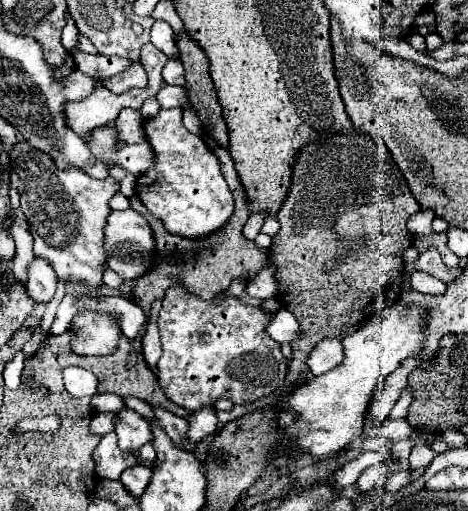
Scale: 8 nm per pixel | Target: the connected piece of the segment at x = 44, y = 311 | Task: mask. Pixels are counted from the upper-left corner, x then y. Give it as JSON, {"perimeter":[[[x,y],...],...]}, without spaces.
{"perimeter":[[[57,282],[57,294],[53,296],[51,303],[47,303],[42,307],[42,304],[39,304],[34,310],[33,314],[27,317],[23,322],[22,327],[25,327],[30,332],[32,332],[37,326],[41,327],[43,330],[48,330],[53,323],[57,308],[63,300],[63,296],[66,295],[67,284],[65,282]]]}

